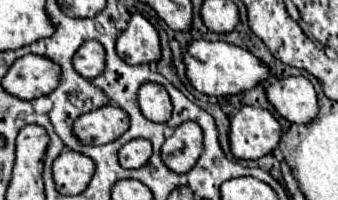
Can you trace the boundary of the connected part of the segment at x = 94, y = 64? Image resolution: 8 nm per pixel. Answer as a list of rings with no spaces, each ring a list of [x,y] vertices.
[[[85,41],[73,57],[75,71],[87,79],[95,79],[105,71],[105,49],[99,41]]]

